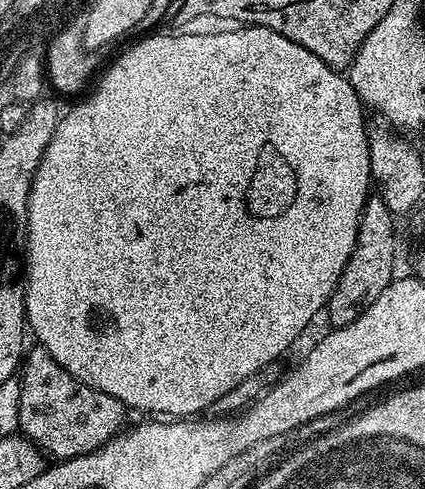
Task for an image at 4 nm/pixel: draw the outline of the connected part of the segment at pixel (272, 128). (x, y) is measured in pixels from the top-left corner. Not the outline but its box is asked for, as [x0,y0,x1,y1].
[23,26,373,418]

